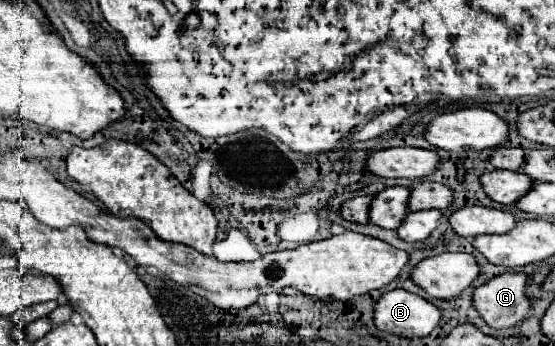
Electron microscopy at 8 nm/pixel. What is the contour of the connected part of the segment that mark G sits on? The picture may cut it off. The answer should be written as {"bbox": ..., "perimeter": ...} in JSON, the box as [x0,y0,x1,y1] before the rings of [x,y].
{"bbox":[473,271,531,329],"perimeter":[[[507,271],[477,287],[473,303],[491,327],[507,329],[529,317],[531,299],[527,297],[527,285],[529,275]]]}

